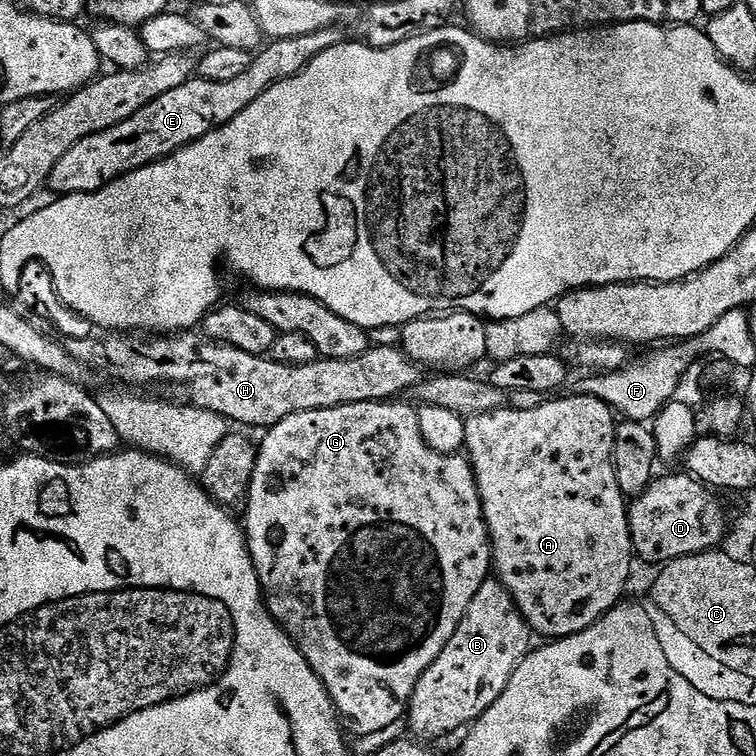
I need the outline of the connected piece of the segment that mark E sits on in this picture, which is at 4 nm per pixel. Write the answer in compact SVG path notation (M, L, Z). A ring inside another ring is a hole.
M339 27L326 30L314 30L314 34L302 34L300 38L282 38L265 43L253 55L250 66L246 66L238 78L229 78L227 82L206 82L193 78L182 82L178 90L169 90L162 98L154 98L138 114L126 118L126 122L118 122L118 126L110 126L110 130L102 130L98 134L90 134L90 138L82 138L75 146L70 146L66 154L50 170L47 187L56 191L57 197L74 194L90 194L106 187L119 176L138 170L142 166L152 164L164 156L174 154L185 148L193 140L202 138L238 118L250 102L258 102L270 86L282 82L286 78L294 78L318 54L330 50L335 44L345 43Z

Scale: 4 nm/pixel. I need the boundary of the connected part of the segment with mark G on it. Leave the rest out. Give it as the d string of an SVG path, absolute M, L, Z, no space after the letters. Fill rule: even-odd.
M362 402L350 406L334 406L330 410L306 410L302 414L290 414L290 418L282 418L282 422L278 422L273 428L267 429L263 433L264 441L259 441L254 478L250 482L248 510L242 516L242 527L246 533L248 553L254 562L254 570L260 579L260 590L264 593L264 603L268 605L268 613L276 619L276 623L283 628L285 634L295 642L302 658L306 658L306 662L314 670L314 674L318 674L322 686L326 686L326 690L330 694L332 704L341 721L353 737L378 734L378 730L386 730L386 726L394 726L394 722L405 719L408 703L414 694L414 686L418 682L418 678L422 678L422 674L426 674L430 662L434 662L434 658L438 658L438 654L442 654L446 642L450 642L454 630L458 630L458 622L462 622L462 618L466 614L466 606L470 606L474 594L478 594L478 586L482 586L482 582L489 579L490 573L493 571L492 543L488 537L488 527L484 521L484 511L474 478L472 461L464 454L451 456L450 454L438 454L438 450L430 450L430 446L426 446L426 442L422 438L422 429L418 426L417 409L411 403L408 403L409 405L400 403L404 402Z

